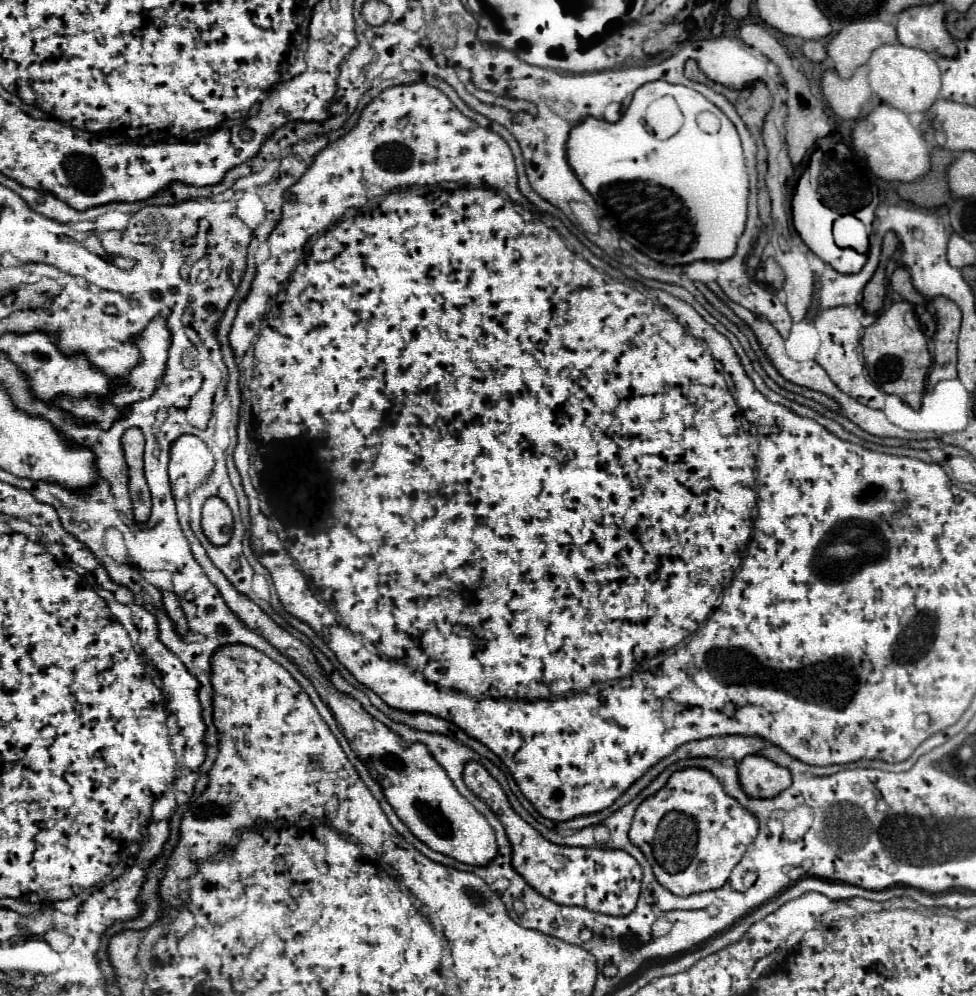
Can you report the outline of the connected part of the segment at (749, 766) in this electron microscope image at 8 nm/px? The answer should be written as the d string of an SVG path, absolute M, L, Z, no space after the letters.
M748 755L738 765L740 783L752 797L776 797L792 785L792 775L786 767L766 759L764 755Z

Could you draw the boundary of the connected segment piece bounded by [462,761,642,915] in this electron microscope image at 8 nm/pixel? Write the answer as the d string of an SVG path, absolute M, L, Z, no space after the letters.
M468 761L464 765L464 783L468 789L480 797L502 821L508 841L512 843L512 867L524 881L536 889L546 899L560 905L580 905L590 911L606 915L628 915L634 911L642 869L640 863L620 849L602 849L602 847L564 847L544 839L532 825L528 825L508 803L498 781L480 765L478 761Z

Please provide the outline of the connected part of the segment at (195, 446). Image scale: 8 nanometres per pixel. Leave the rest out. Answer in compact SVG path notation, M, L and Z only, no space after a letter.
M182 435L170 449L170 483L176 483L180 475L188 477L190 483L204 483L204 477L212 471L214 457L206 443L196 435Z

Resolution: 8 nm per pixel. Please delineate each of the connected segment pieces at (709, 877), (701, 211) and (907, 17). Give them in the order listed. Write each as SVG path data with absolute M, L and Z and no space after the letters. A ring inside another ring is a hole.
M700 767L674 771L668 783L656 795L642 801L642 805L636 809L630 829L630 841L648 857L658 883L676 895L692 895L722 887L756 835L758 819L754 813L744 809L724 791L722 783L710 771ZM668 811L692 815L696 827L700 825L700 829L688 833L688 821L676 819L674 835L656 835L658 823Z
M666 81L644 83L634 91L632 103L616 123L584 117L578 125L574 125L566 153L578 181L584 189L588 189L588 193L592 193L594 201L604 207L606 217L612 219L620 235L650 259L664 265L688 265L692 261L724 261L734 255L746 223L748 173L736 127L704 95ZM664 95L672 95L676 99L684 115L684 125L674 137L660 141L646 129L644 115L646 107Z
M918 5L898 15L898 41L940 57L956 57L956 41L946 29L946 5Z

